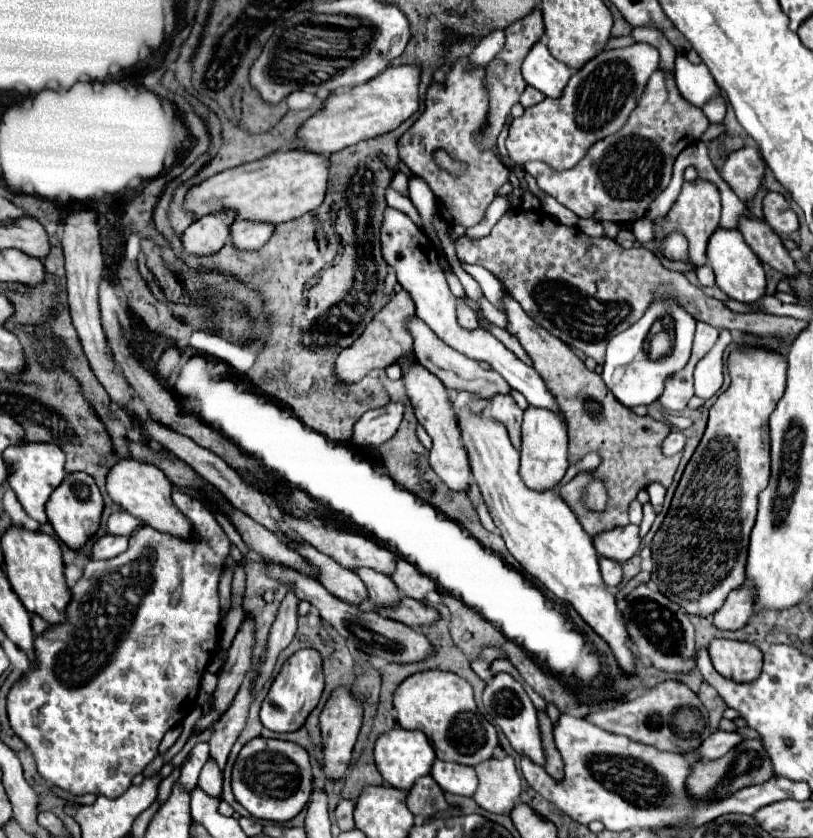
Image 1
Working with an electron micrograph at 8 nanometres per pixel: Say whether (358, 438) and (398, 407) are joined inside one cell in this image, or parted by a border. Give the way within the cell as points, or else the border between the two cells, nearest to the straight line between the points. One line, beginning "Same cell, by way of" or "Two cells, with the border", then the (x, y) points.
Same cell, by way of (367, 430), (390, 418)

